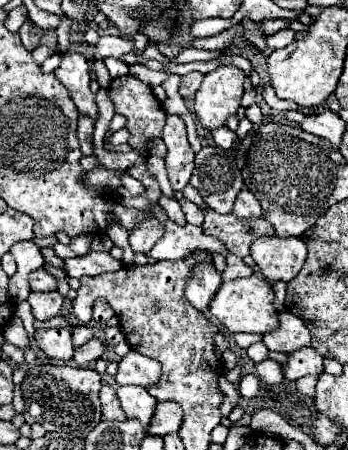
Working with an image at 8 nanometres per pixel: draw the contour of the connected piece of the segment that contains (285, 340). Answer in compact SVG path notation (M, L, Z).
M281 311L279 321L281 321L279 329L263 335L263 343L271 351L293 353L311 343L311 337L309 337L311 333L305 329L305 323L297 315L293 315L291 311Z

